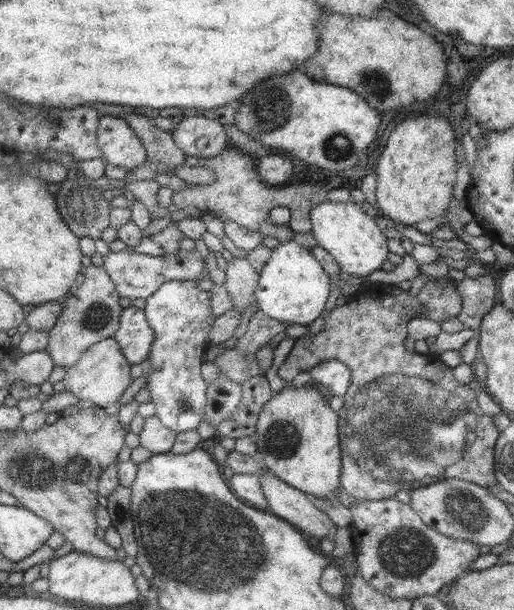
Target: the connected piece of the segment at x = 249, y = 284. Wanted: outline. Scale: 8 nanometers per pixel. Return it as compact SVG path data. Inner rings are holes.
M234 256L227 263L225 286L233 301L233 309L245 311L257 301L254 296L258 289L260 273L250 260Z

